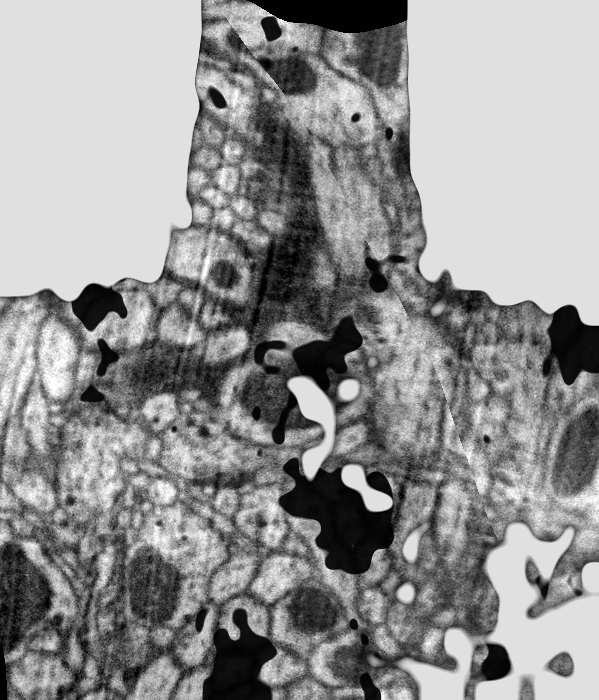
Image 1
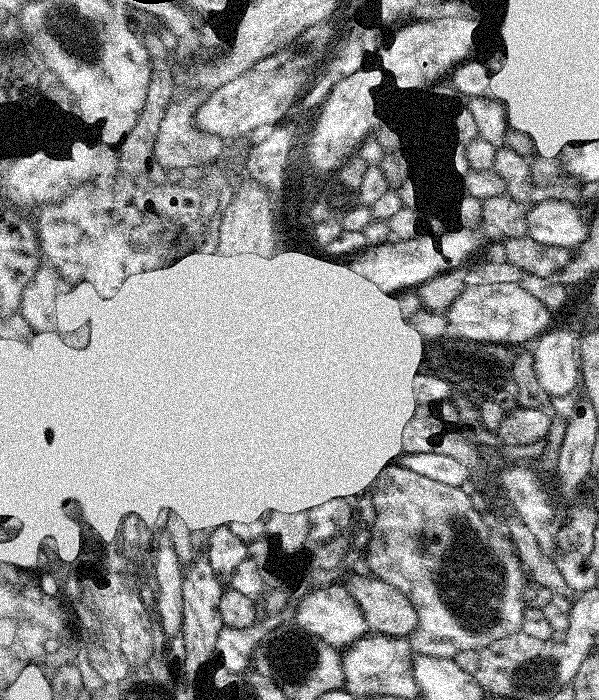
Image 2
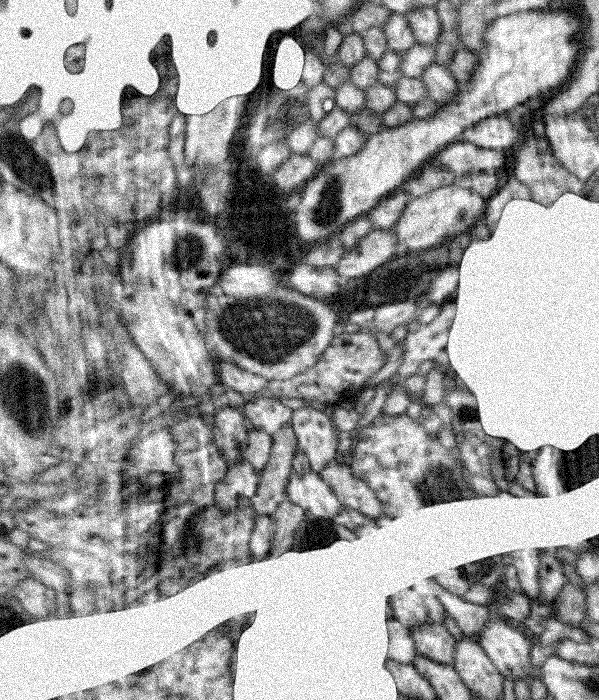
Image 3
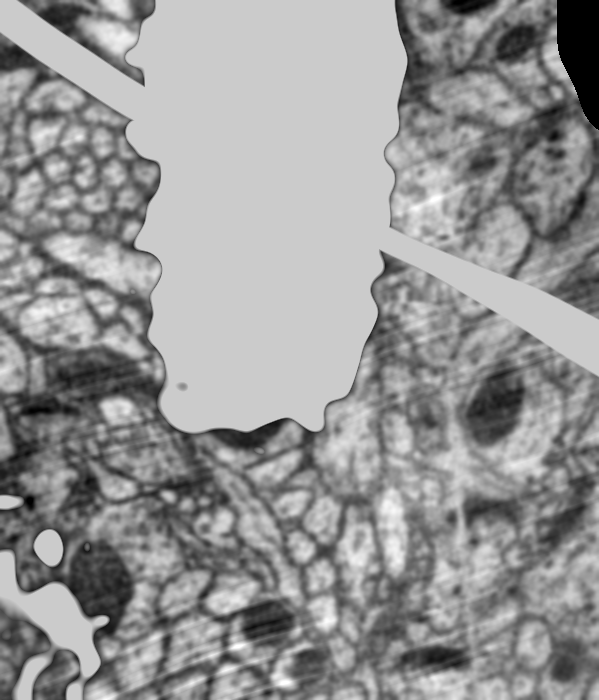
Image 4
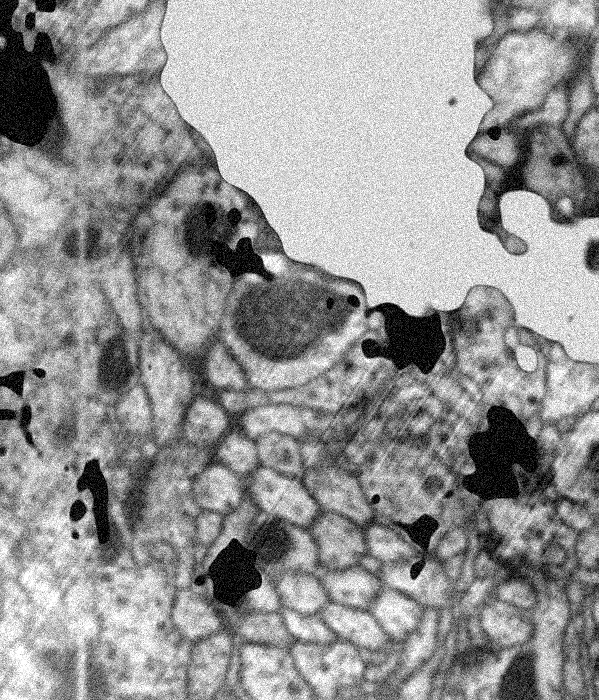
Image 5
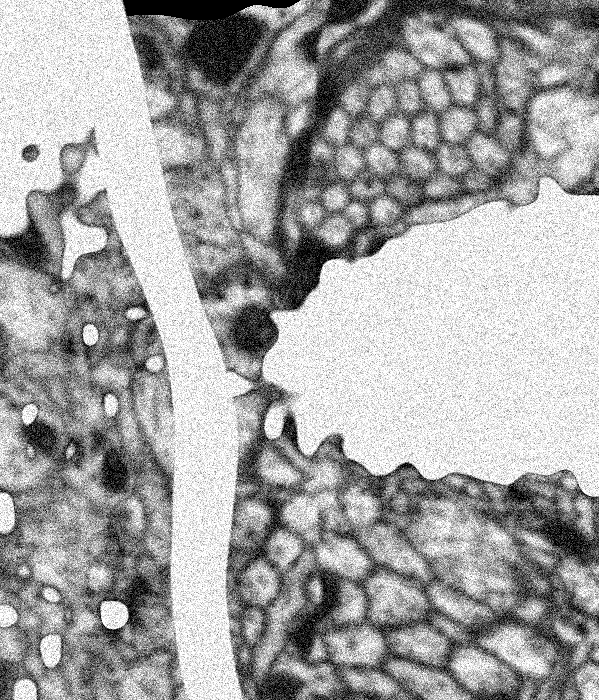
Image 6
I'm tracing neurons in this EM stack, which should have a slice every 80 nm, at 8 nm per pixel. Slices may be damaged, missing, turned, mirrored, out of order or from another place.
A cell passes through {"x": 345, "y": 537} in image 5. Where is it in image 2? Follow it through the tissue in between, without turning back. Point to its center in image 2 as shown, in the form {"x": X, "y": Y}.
{"x": 379, "y": 666}

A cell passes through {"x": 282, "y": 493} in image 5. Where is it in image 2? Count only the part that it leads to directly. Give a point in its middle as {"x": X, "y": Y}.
{"x": 333, "y": 614}

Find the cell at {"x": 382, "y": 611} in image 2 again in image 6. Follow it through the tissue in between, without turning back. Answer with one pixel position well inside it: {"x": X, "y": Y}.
{"x": 387, "y": 545}

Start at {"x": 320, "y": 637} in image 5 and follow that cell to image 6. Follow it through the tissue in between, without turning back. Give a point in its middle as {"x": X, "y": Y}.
{"x": 375, "y": 682}

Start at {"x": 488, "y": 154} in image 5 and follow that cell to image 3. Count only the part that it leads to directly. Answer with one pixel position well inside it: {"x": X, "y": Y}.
{"x": 495, "y": 133}

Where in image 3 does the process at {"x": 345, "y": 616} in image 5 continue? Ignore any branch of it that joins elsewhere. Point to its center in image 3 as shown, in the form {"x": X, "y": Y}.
{"x": 450, "y": 687}

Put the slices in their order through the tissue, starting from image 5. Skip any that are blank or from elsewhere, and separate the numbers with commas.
5, 6, 3, 1, 4, 2

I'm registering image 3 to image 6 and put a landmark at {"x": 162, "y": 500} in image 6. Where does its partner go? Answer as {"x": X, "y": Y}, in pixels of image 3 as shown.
{"x": 189, "y": 407}

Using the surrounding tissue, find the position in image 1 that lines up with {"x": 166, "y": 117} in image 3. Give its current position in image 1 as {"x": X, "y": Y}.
{"x": 403, "y": 207}

